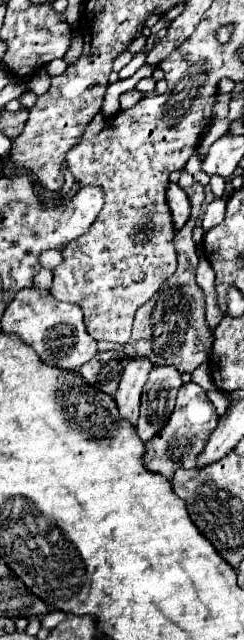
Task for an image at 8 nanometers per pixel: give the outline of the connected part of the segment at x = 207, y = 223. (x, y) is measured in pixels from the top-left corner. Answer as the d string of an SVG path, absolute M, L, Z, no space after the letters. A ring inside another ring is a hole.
M220 198L220 200L214 200L212 204L206 206L206 214L202 218L202 228L204 230L214 228L222 218L224 218L224 200Z

